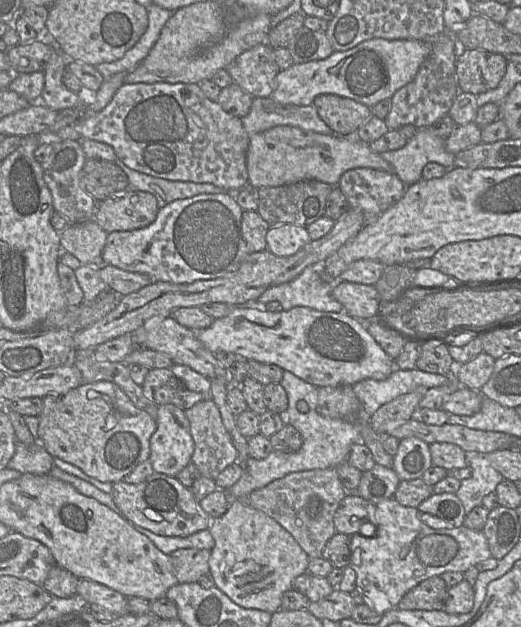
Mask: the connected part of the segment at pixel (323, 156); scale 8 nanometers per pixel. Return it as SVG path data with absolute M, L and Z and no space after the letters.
M280 125L249 137L247 150L248 185L254 188L278 187L300 181L316 180L331 186L338 186L339 180L346 171L354 168L368 167L385 172L393 172L392 165L384 160L380 153L371 150L370 143L355 137L324 135L294 126Z

